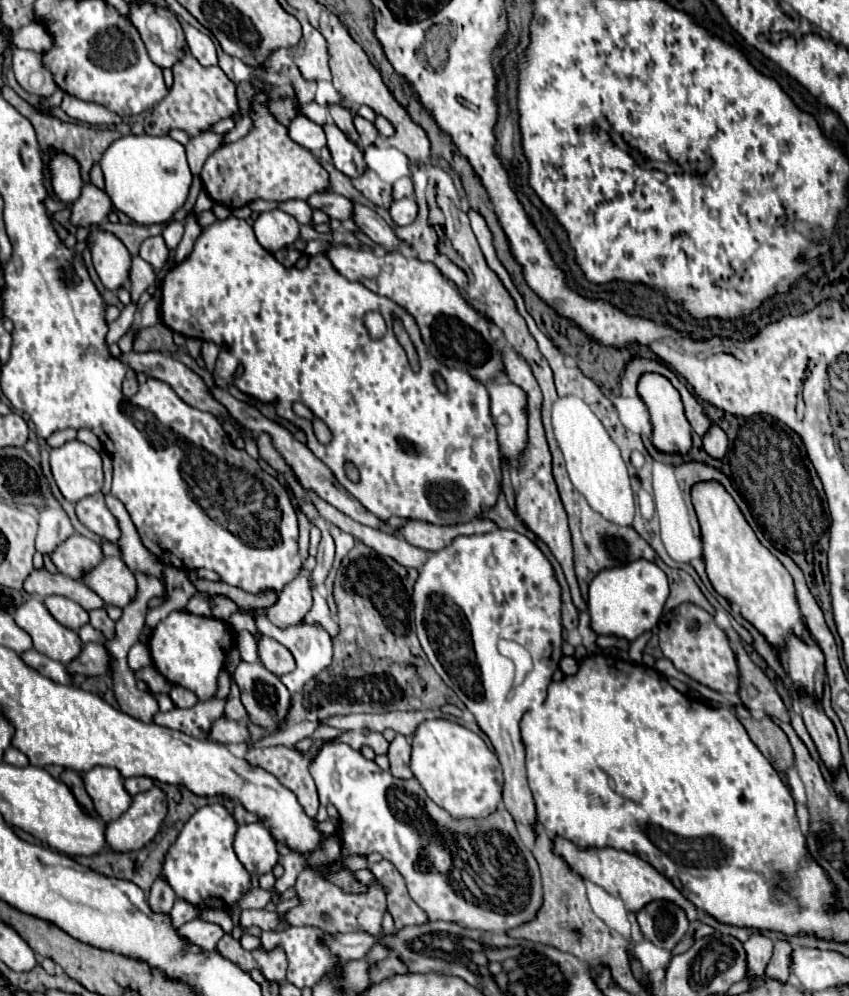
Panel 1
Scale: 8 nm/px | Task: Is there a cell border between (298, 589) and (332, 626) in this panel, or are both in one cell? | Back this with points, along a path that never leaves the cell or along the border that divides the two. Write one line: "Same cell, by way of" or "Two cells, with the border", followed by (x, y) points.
Two cells, with the border (303, 622), (304, 617), (310, 612), (313, 605), (313, 593), (309, 584), (309, 578), (311, 578)

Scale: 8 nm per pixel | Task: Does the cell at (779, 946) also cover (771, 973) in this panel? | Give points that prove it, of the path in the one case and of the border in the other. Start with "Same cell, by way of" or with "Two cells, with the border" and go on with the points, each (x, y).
Same cell, by way of (781, 960)

